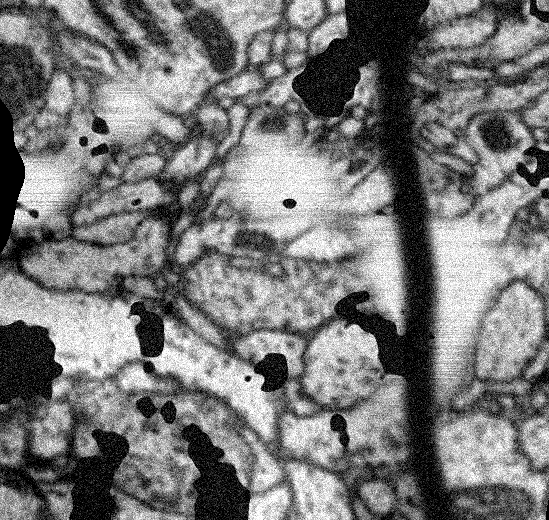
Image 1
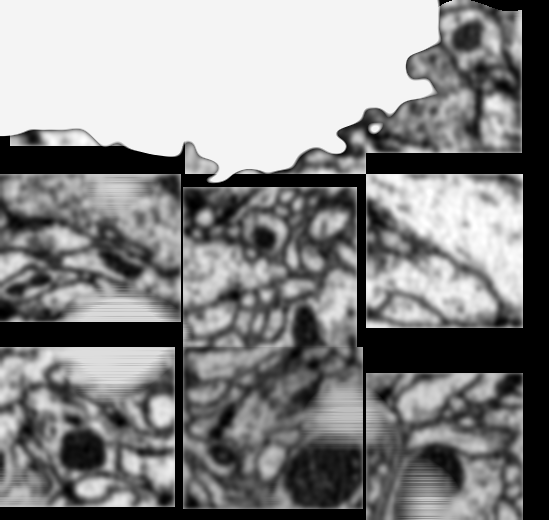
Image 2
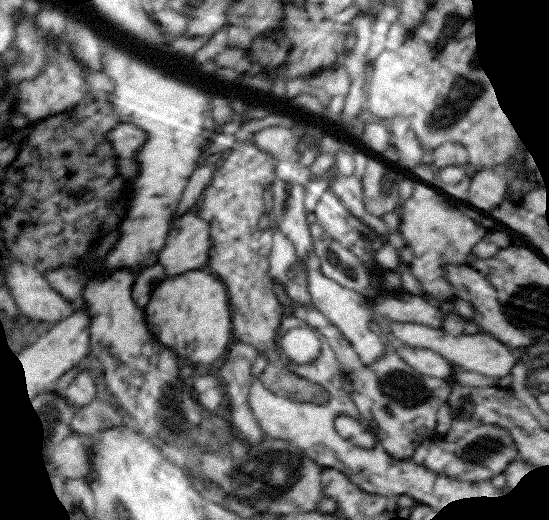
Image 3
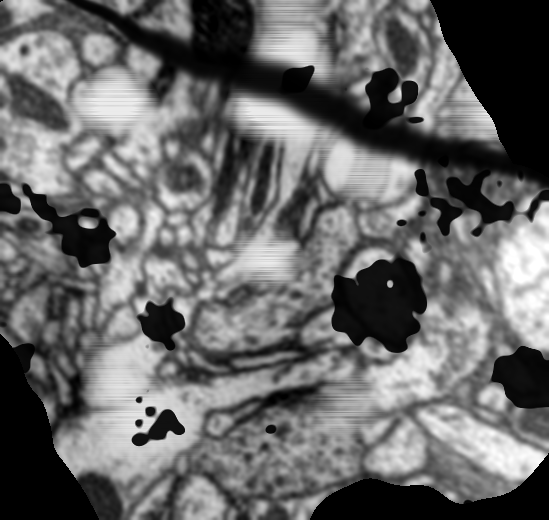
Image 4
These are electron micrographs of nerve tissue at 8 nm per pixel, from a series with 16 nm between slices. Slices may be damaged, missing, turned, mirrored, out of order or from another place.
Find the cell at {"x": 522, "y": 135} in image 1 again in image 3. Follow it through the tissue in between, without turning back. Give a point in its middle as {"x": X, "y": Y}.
{"x": 481, "y": 454}

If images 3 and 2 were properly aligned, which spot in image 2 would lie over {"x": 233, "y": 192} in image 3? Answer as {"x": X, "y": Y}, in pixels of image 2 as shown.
{"x": 162, "y": 222}

